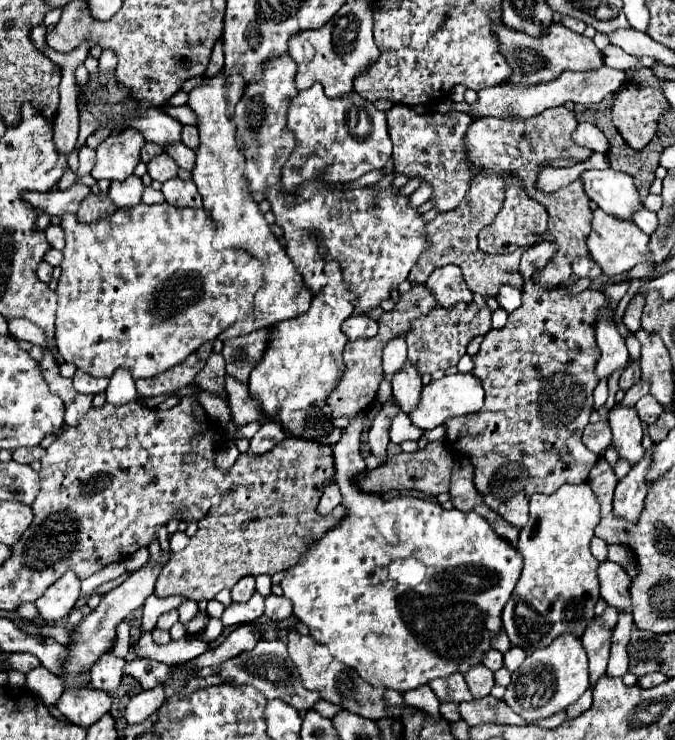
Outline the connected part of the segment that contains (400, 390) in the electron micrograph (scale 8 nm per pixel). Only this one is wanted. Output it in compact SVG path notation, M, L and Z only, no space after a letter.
M407 361L405 367L393 377L391 381L393 385L393 399L397 401L397 405L405 411L411 413L419 401L421 401L421 391L423 391L423 383L421 377L417 375L417 371L413 371L411 363Z

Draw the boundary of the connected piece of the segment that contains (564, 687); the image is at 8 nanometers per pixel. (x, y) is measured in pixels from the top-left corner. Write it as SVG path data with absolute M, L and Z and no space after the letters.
M561 635L549 647L527 655L523 665L511 675L511 683L505 691L503 701L527 723L533 723L551 717L559 711L565 711L585 693L587 687L587 655L581 647L581 641L573 639L573 635Z

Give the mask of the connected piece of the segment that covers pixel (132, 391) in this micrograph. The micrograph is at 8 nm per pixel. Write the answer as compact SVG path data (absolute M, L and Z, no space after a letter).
M121 367L113 373L105 395L107 395L107 403L111 403L111 405L125 405L125 403L137 399L135 381L125 367Z

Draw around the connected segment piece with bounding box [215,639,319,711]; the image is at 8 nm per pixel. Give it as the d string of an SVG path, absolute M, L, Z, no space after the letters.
M281 639L275 641L259 641L251 651L243 651L237 657L231 657L219 665L219 675L225 683L243 687L243 685L253 685L259 693L263 693L267 699L281 697L295 709L311 709L315 701L319 701L319 695L315 691L309 691L301 687L301 681L297 679L297 669L293 667L293 661L287 655L287 645Z

